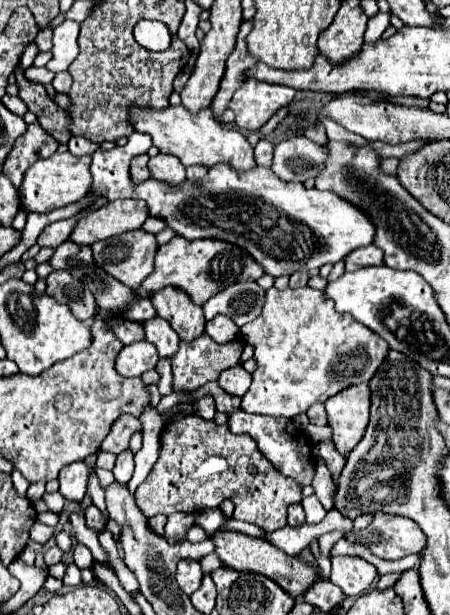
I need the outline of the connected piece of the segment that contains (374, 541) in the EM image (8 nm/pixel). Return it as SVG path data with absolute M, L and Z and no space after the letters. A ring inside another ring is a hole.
M376 513L372 523L360 531L360 541L374 555L396 561L412 553L420 553L422 545L426 545L422 537L422 529L406 517Z

